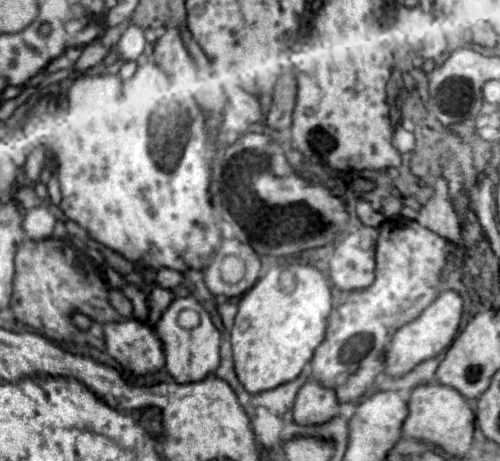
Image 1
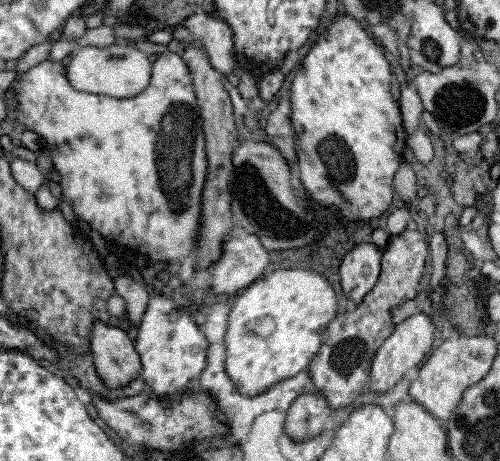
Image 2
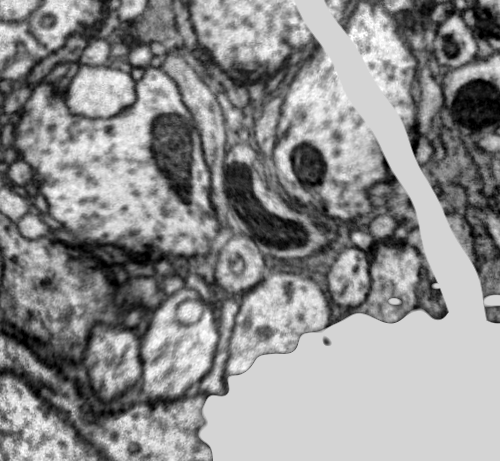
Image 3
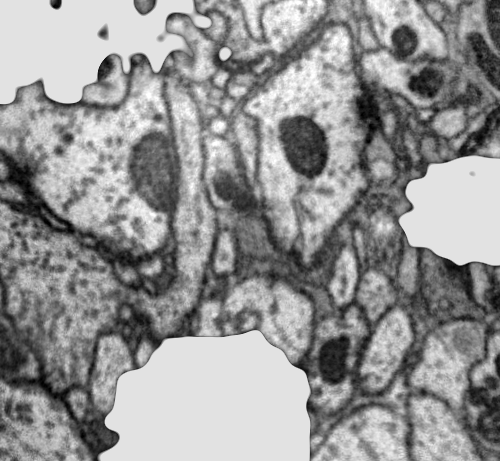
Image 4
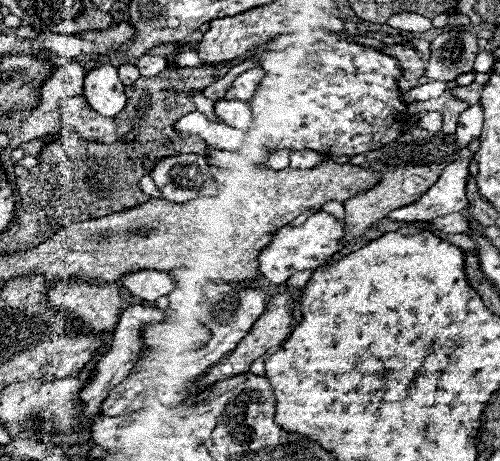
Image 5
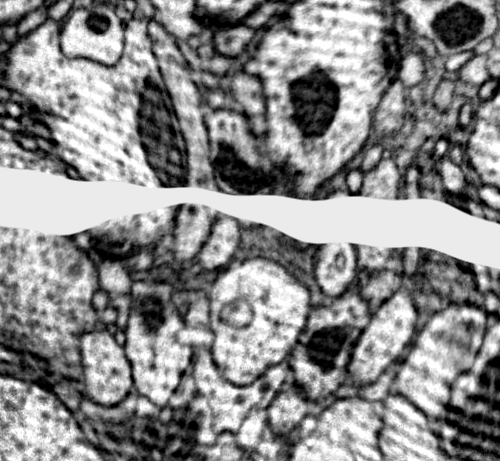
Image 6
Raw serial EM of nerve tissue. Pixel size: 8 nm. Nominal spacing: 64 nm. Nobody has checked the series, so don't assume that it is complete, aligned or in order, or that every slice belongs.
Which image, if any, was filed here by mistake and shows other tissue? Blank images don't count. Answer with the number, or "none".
5

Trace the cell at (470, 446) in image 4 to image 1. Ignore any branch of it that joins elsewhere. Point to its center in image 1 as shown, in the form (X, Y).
(440, 416)

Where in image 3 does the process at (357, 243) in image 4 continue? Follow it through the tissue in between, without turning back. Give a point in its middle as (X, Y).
(363, 240)

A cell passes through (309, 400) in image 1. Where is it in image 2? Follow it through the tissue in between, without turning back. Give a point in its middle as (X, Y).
(307, 415)

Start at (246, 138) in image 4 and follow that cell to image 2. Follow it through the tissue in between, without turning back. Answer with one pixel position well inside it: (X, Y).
(282, 134)

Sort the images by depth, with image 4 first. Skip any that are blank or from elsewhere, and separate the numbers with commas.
4, 6, 2, 3, 1

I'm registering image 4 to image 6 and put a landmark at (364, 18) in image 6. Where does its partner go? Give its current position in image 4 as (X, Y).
(343, 73)

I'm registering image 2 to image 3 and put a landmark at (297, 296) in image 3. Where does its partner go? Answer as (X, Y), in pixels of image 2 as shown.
(305, 287)

